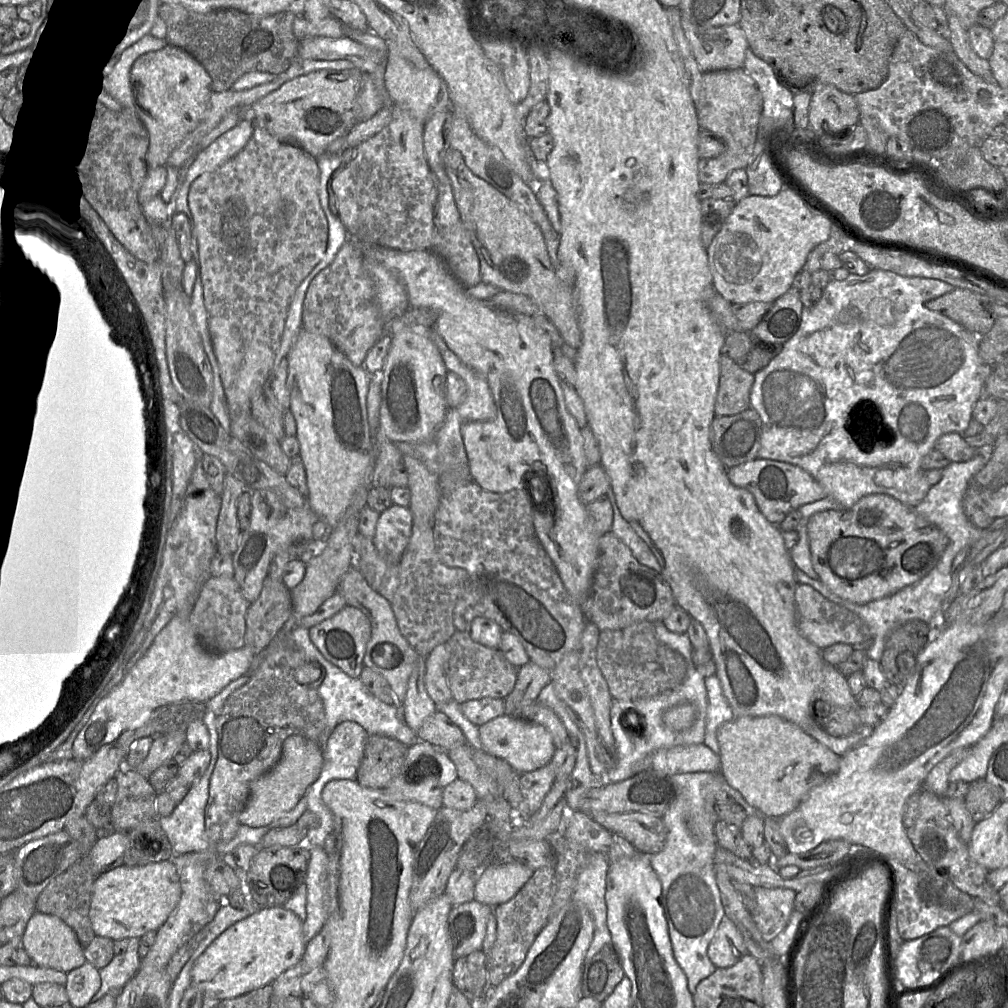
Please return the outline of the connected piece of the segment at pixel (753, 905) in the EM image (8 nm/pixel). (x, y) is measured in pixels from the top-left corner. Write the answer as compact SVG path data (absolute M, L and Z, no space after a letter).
M743 885L739 892L766 941L770 942L785 929L794 910L796 891L782 887Z

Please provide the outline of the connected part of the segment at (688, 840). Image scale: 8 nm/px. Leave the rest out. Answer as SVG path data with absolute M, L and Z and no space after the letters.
M675 801L662 819L667 829L663 849L649 855L652 868L661 883L665 917L674 957L687 977L689 992L694 995L698 984L717 969L710 961L707 949L725 917L721 894L715 878L715 852L718 844L702 844L688 832L684 812L688 803Z

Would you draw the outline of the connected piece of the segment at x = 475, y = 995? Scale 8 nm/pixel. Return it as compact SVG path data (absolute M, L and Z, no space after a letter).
M476 950L466 957L455 959L452 982L456 989L477 1006L488 985L485 953L482 950Z

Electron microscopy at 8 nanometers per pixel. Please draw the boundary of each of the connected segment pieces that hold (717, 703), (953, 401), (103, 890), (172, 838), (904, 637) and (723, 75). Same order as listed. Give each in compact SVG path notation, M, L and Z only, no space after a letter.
M716 674L705 678L705 684L708 695L708 709L703 744L719 755L718 729L724 723L732 721L735 716Z
M871 269L865 275L849 274L846 279L841 281L830 280L828 285L823 289L820 300L812 307L803 307L801 322L794 336L782 345L780 353L776 355L765 368L754 374L754 383L750 393L750 406L759 413L762 420L761 446L757 458L787 462L801 467L802 469L810 473L823 486L826 491L826 496L834 500L842 508L848 508L855 504L861 498L872 494L887 494L897 499L901 503L911 507L915 507L916 505L918 505L926 497L931 487L922 473L923 469L921 463L923 457L927 455L931 450L935 449L937 440L943 434L964 433L969 425L969 422L972 420L972 410L975 403L982 396L984 396L983 383L985 377L989 375L989 370L991 368L985 366L979 356L980 337L978 335L964 329L959 324L943 316L942 314L932 311L926 307L926 303L929 300L936 299L946 293L953 291L954 289L955 287L953 287L952 285L937 279L902 276L891 271L880 269Z
M172 860L141 866L122 864L101 873L93 886L89 917L96 935L111 940L139 939L165 923L181 898L177 868Z
M207 708L203 721L206 724L209 733L209 765L202 777L190 787L184 799L175 806L173 812L168 816L157 817L157 820L164 830L175 855L196 852L212 852L209 850L209 839L205 829L205 809L209 798L210 777L217 762L217 716L210 708Z
M911 620L894 628L885 639L881 670L888 682L902 688L905 683L896 662L897 656L905 651L917 655L930 642L937 628L930 624Z
M743 68L722 69L703 73L704 105L697 110L697 118L703 133L711 133L725 146L724 152L716 158L700 158L698 178L703 184L716 185L726 181L729 174L736 169L745 169L750 163L763 108L763 99L755 81Z

